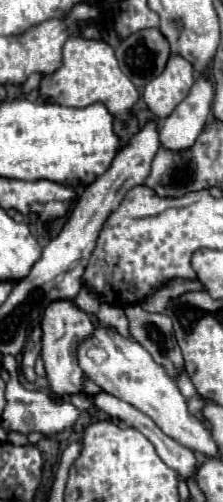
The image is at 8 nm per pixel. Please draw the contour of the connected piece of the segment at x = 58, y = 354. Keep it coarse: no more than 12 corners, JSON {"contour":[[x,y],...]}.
{"contour":[[73,301],[45,309],[43,363],[53,395],[81,393],[75,351],[95,329]]}

